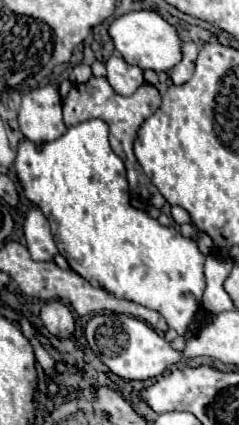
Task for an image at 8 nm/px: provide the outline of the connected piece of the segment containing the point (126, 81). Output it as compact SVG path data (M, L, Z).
M113 55L105 61L107 67L107 81L119 95L133 95L137 87L141 87L143 81L143 69L125 63L119 55Z

